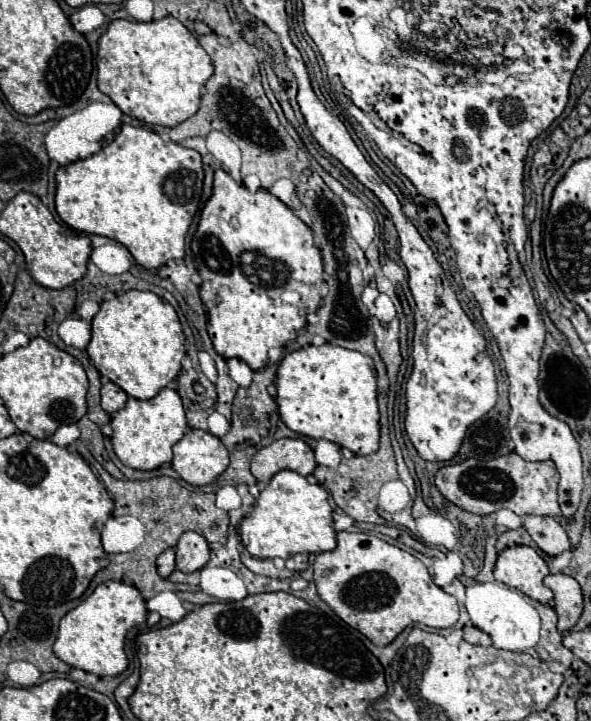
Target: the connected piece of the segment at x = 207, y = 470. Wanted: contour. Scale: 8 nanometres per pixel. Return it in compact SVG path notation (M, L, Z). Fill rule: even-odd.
M188 429L174 445L172 469L190 485L200 487L214 481L228 467L228 461L228 449L220 437L202 429Z

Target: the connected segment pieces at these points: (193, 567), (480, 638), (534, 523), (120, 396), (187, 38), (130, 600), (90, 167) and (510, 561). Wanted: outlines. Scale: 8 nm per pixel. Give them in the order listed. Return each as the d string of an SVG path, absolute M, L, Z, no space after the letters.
M186 531L182 533L176 545L176 567L184 573L198 571L206 565L208 555L210 555L208 541L194 531Z
M472 625L464 627L464 641L472 643L472 645L482 645L482 647L492 645L492 639L488 639L488 635L484 635L484 631L480 631L480 629L472 627Z
M526 515L524 527L528 529L534 543L548 553L550 557L558 557L564 551L570 551L570 539L564 531L564 527L554 517L538 517L538 515Z
M104 383L102 389L100 389L100 395L102 395L102 409L108 413L108 415L114 415L118 409L124 407L128 395L114 383Z
M174 17L150 23L126 21L126 19L110 21L108 29L98 39L96 65L98 65L98 89L104 95L108 95L120 107L122 113L126 113L128 117L136 117L142 123L164 127L176 127L198 111L202 87L214 71L208 53L200 47L196 37Z
M122 581L100 583L92 591L92 595L88 595L78 607L62 617L54 643L54 653L70 667L78 667L98 677L120 675L128 667L128 659L124 653L126 633L134 625L144 623L146 613L146 601L142 599L140 591L136 591L136 587Z
M124 123L114 141L110 141L104 149L56 171L56 213L72 229L110 237L122 243L138 265L156 269L168 259L184 257L184 235L200 205L202 181L204 171L198 151L186 149L174 141L166 143L150 129L136 129Z
M514 545L504 549L494 565L494 577L498 581L542 603L552 601L552 591L542 583L546 575L546 561L536 553L536 549L528 545Z

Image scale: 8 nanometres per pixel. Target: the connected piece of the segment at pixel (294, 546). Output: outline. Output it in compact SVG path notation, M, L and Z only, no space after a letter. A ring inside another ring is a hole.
M280 471L256 499L252 513L238 525L238 535L248 553L260 559L288 559L296 553L332 551L336 547L336 531L332 529L328 491L318 483L308 483L296 471Z

